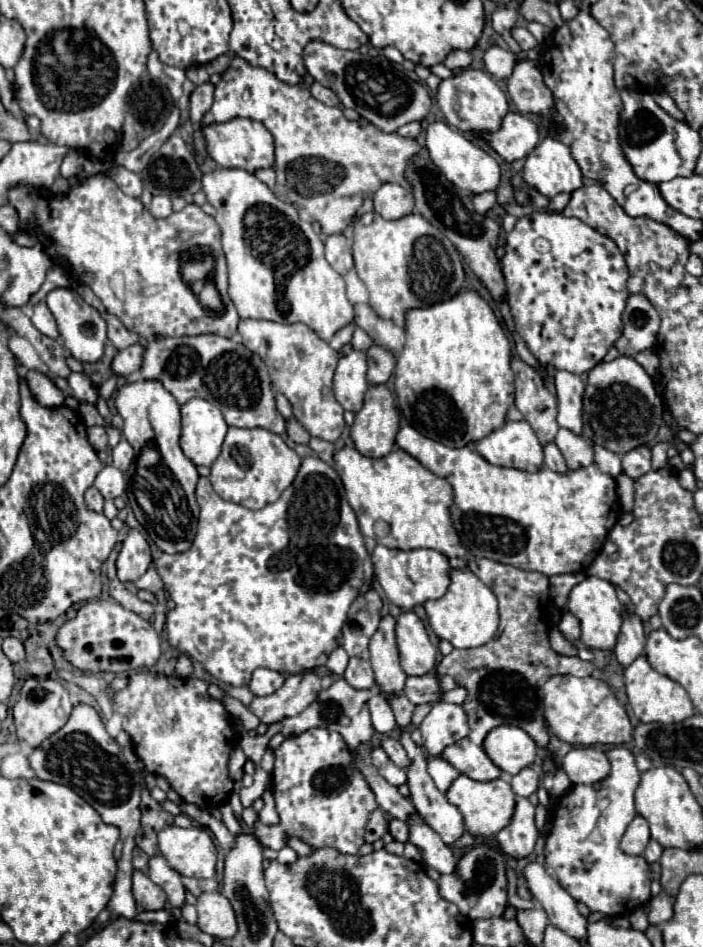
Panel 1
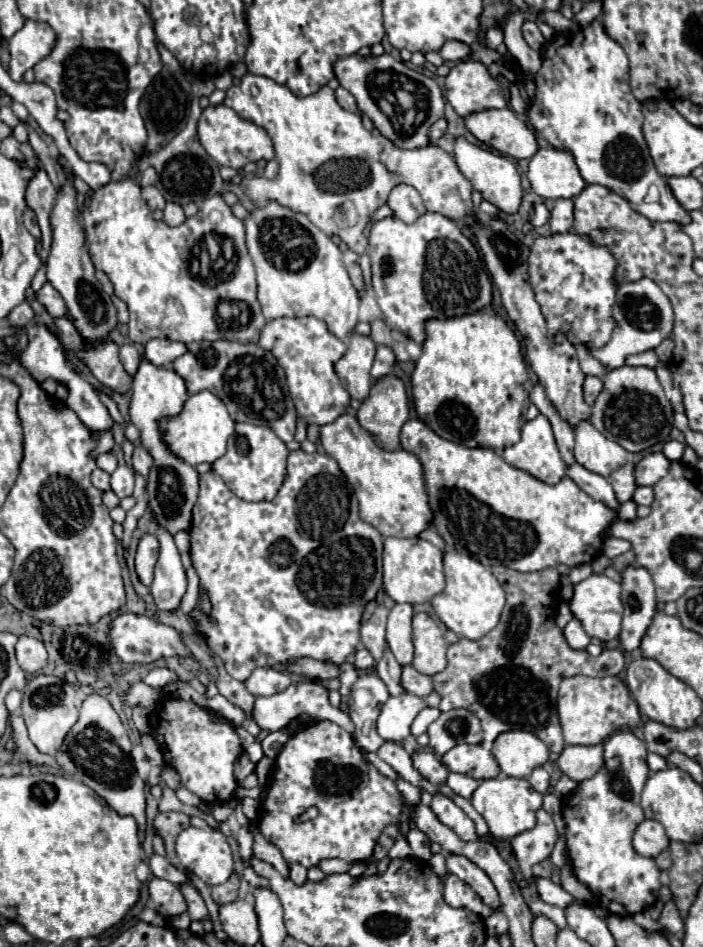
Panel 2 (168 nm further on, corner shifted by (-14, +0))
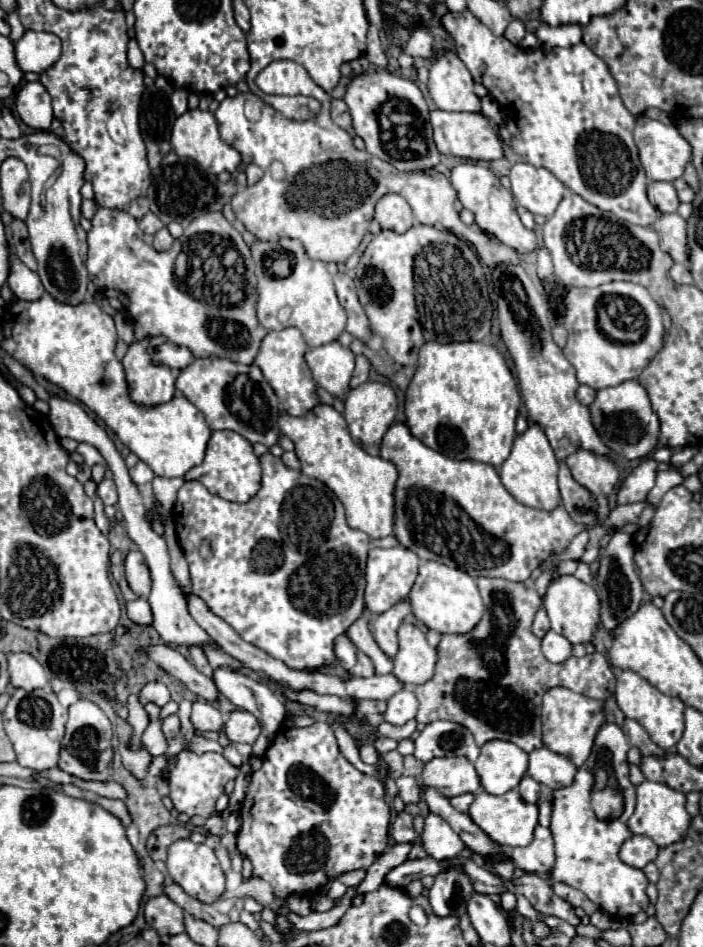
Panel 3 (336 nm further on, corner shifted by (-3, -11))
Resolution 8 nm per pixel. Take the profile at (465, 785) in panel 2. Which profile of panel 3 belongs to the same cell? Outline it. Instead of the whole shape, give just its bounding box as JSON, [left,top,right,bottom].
[449,794,473,812]

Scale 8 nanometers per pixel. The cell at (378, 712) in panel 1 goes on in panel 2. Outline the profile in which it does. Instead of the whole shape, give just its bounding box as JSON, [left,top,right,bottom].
[376,691,426,743]

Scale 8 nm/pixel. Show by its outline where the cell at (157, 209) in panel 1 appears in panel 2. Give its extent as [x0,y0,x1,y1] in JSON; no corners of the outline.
[164,203,186,227]

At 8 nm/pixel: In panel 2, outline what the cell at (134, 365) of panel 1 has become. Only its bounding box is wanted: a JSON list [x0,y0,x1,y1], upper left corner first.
[144,339,188,367]

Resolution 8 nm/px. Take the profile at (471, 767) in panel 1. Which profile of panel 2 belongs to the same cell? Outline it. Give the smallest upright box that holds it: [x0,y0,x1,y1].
[442,745,500,781]

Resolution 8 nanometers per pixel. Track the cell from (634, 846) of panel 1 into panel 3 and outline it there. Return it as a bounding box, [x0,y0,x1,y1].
[621,836,657,868]

